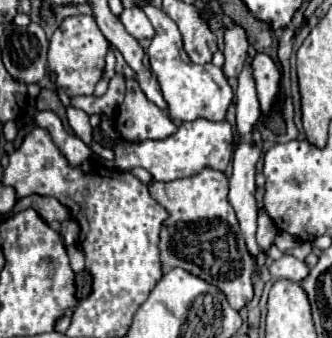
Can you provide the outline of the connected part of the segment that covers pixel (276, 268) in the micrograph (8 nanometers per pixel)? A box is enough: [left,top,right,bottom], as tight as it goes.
[268,255,310,281]

